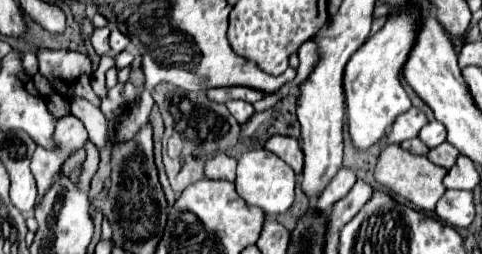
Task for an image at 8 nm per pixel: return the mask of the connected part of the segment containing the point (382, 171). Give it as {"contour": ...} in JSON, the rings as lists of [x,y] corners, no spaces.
{"contour":[[[388,144],[386,148],[382,148],[376,168],[374,168],[374,178],[382,188],[392,192],[394,196],[404,198],[406,202],[410,202],[414,208],[418,208],[422,212],[432,212],[438,198],[444,194],[444,190],[446,190],[442,184],[444,174],[446,174],[446,170],[432,164],[426,156],[414,156],[406,150],[402,150],[398,144]]]}

